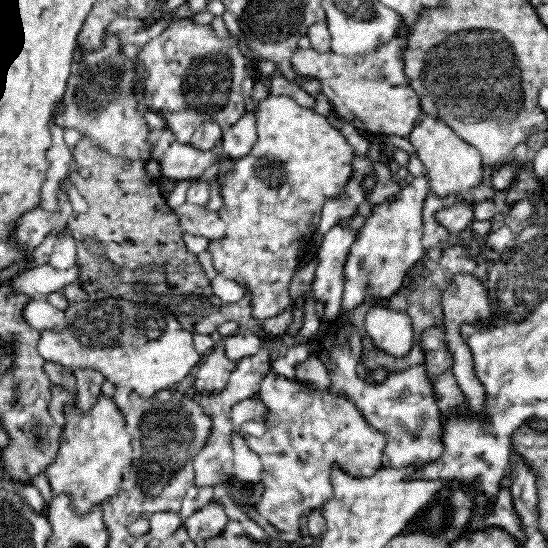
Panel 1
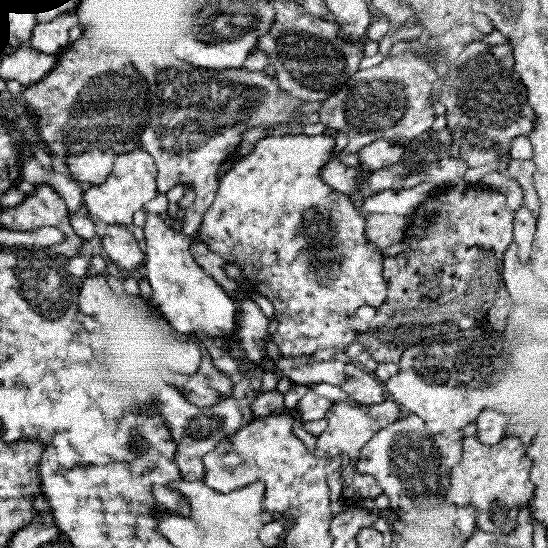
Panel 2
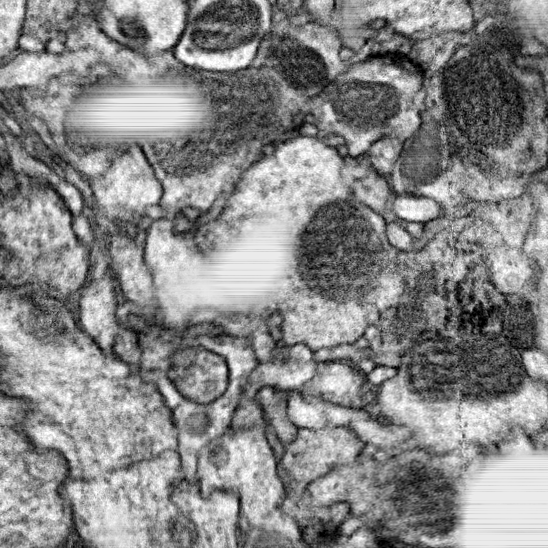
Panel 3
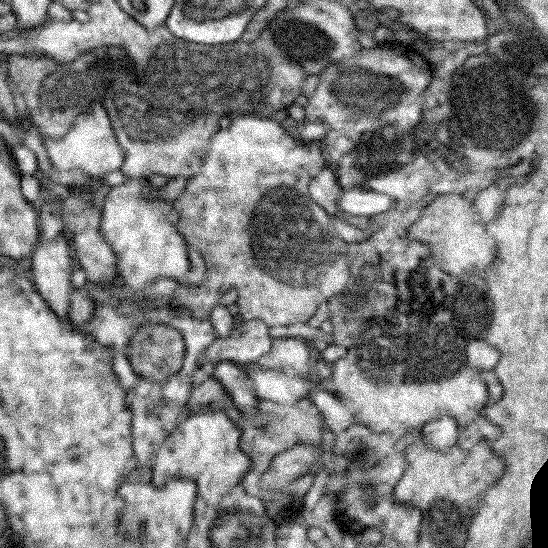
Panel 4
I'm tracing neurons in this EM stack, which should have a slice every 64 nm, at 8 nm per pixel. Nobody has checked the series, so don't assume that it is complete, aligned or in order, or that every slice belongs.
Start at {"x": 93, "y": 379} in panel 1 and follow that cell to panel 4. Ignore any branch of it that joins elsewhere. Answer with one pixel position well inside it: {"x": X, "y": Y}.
{"x": 441, "y": 434}

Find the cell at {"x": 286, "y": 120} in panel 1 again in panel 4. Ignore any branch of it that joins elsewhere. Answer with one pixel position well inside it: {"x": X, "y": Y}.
{"x": 255, "y": 219}

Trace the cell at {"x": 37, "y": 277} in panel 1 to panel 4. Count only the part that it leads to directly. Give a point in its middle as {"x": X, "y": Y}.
{"x": 448, "y": 227}

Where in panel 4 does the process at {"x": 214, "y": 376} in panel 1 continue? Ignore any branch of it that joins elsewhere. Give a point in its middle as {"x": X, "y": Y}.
{"x": 293, "y": 353}

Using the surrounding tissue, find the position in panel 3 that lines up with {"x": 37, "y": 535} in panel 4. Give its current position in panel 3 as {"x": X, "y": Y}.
{"x": 100, "y": 539}

